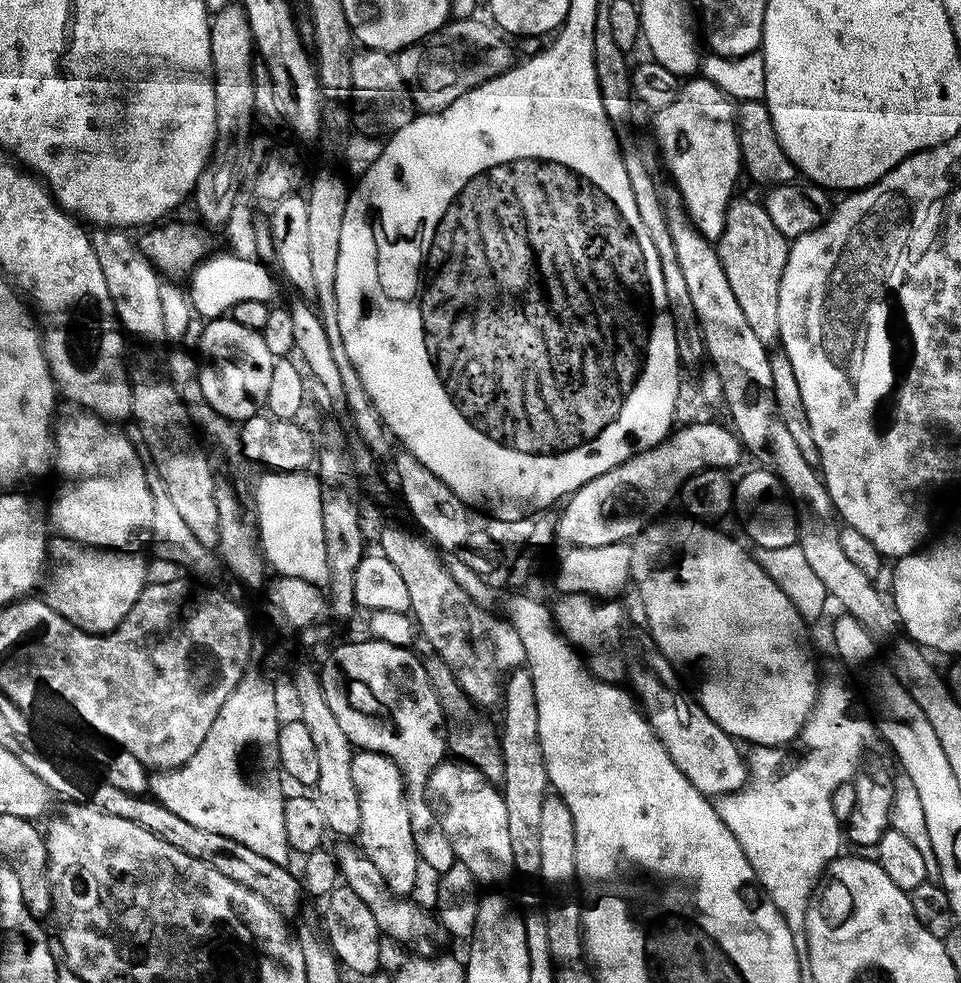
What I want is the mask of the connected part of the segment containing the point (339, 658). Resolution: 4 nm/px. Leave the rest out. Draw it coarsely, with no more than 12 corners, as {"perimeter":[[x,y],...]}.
{"perimeter":[[340,644],[328,705],[357,749],[398,766],[414,846],[457,863],[426,782],[444,715],[412,648]]}

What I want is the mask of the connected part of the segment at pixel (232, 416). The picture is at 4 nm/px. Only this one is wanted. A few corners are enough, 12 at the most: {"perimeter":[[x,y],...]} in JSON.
{"perimeter":[[209,319],[204,403],[233,422],[268,399],[274,357],[258,332]]}

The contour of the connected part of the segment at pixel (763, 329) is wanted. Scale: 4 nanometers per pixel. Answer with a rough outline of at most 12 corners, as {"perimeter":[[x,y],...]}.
{"perimeter":[[734,198],[715,245],[726,282],[772,346],[790,241]]}

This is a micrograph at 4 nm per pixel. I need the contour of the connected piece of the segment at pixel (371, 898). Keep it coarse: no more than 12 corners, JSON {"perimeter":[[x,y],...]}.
{"perimeter":[[352,842],[334,848],[340,880],[381,933],[431,956],[437,921],[395,896]]}

